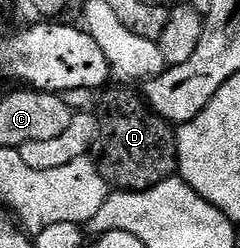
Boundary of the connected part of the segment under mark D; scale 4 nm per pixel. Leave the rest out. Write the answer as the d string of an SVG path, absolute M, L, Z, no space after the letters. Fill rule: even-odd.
M109 89L101 94L103 97L98 145L102 149L102 176L115 190L132 193L140 193L171 180L180 169L175 126L155 113L141 92Z

